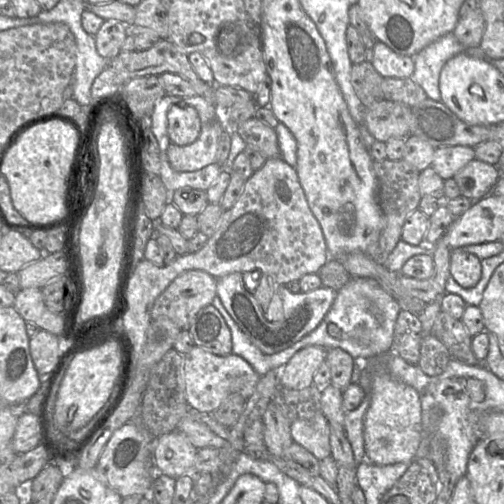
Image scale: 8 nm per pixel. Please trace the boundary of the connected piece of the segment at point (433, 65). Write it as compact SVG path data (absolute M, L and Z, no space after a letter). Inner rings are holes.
M453 32L448 33L413 57L415 69L410 78L423 88L430 99L441 101L439 89L441 70L450 58L461 52L485 61L489 57L483 49L466 47L457 40Z

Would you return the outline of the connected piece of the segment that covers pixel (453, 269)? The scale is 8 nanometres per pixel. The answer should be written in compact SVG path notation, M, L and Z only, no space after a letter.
M463 248L451 250L449 268L451 277L464 288L475 286L481 278L481 260Z

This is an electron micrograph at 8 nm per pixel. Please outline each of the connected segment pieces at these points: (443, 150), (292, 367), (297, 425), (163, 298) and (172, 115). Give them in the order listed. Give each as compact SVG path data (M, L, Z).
M444 146L435 149L431 167L443 179L454 175L475 158L475 149L471 146Z
M309 346L296 352L279 370L279 384L293 390L311 387L313 376L325 361L327 350L321 346Z
M318 412L311 419L292 421L290 432L294 442L304 447L318 460L331 456L331 428L322 412Z
M201 270L185 271L176 277L156 298L151 319L165 316L181 330L187 330L194 315L210 305L217 296L217 279Z
M186 103L174 104L169 108L167 126L171 143L178 146L192 144L201 132L201 121L197 110Z

